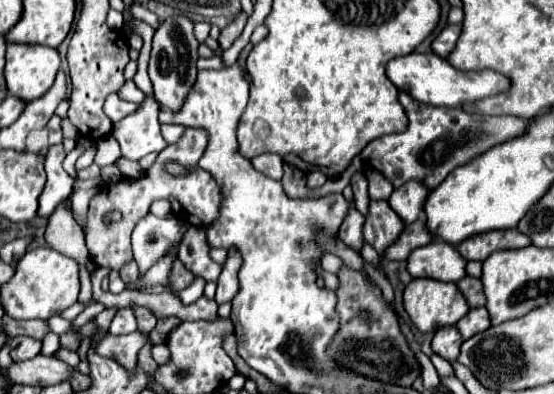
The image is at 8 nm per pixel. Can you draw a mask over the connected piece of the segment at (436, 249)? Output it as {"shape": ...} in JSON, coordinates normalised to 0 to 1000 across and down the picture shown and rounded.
{"shape":[[[780,612],[758,632],[747,632],[736,652],[736,668],[733,668],[733,683],[744,708],[762,703],[762,708],[787,708],[798,718],[812,718],[812,713],[823,718],[827,708],[834,708],[841,698],[838,678],[841,678],[841,662],[830,657],[830,642],[823,637],[823,627],[794,617],[794,612]]]}

